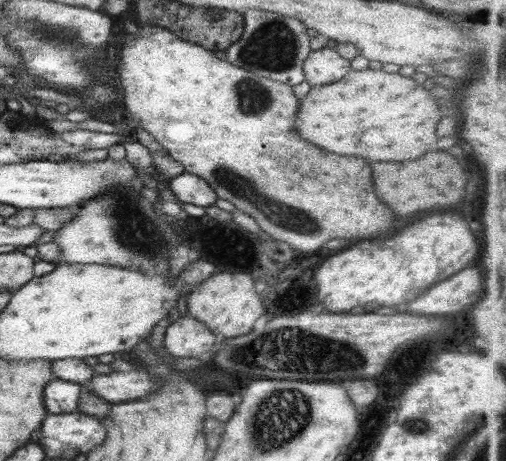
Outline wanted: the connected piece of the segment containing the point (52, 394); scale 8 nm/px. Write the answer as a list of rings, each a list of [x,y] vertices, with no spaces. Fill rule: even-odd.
[[[54,379],[43,390],[45,407],[51,414],[70,414],[78,412],[79,396],[83,388],[80,384]]]

